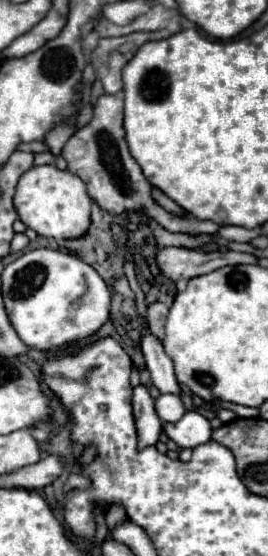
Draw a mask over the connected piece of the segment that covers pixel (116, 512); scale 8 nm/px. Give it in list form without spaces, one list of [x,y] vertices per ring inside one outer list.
[[[109,505],[109,509],[107,509],[107,527],[109,529],[113,529],[115,525],[119,525],[125,519],[127,519],[125,507],[121,507],[121,505]]]

